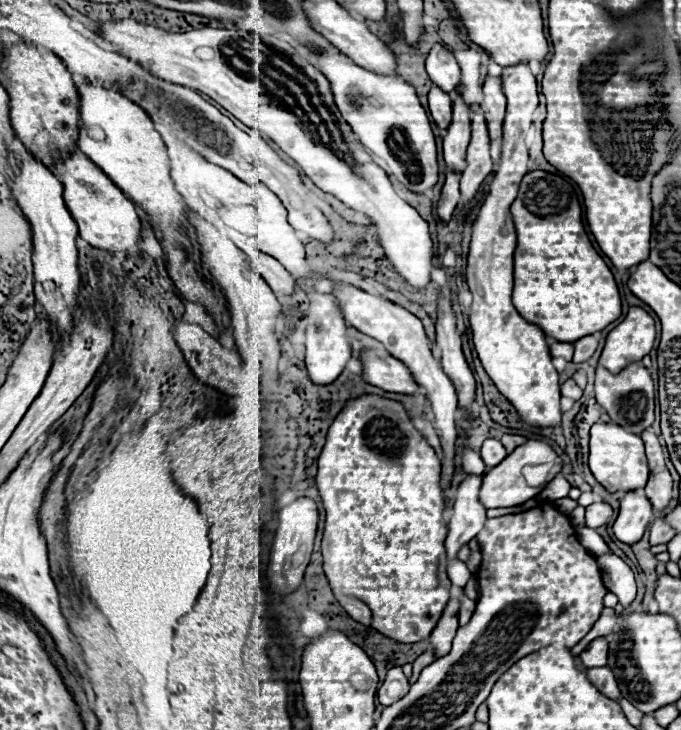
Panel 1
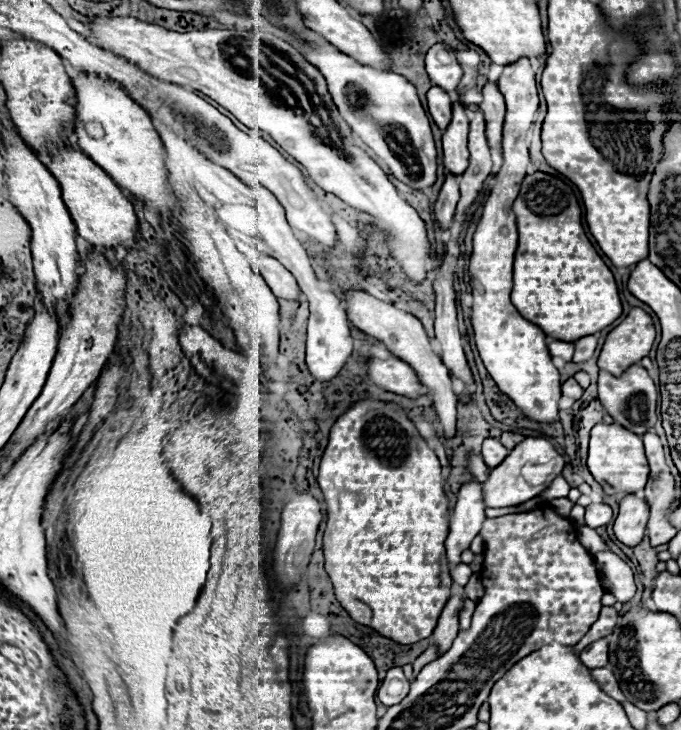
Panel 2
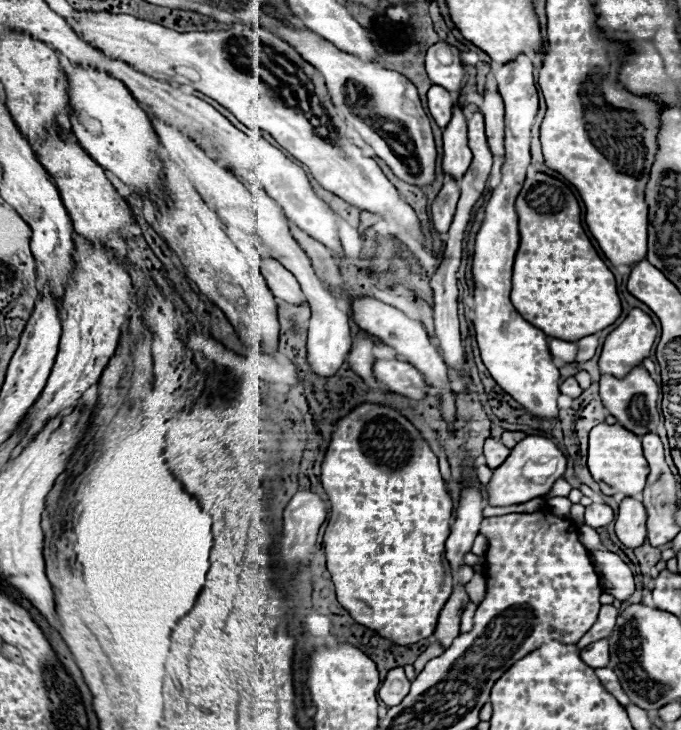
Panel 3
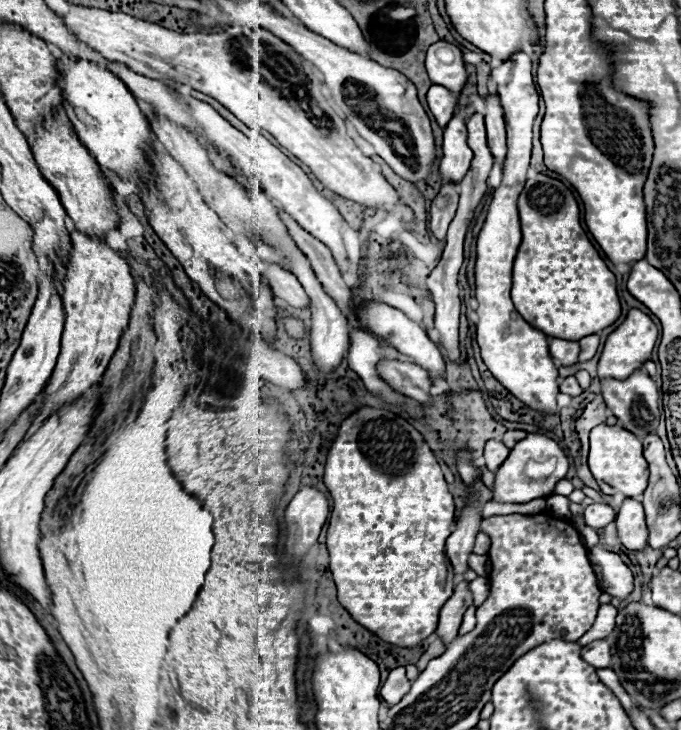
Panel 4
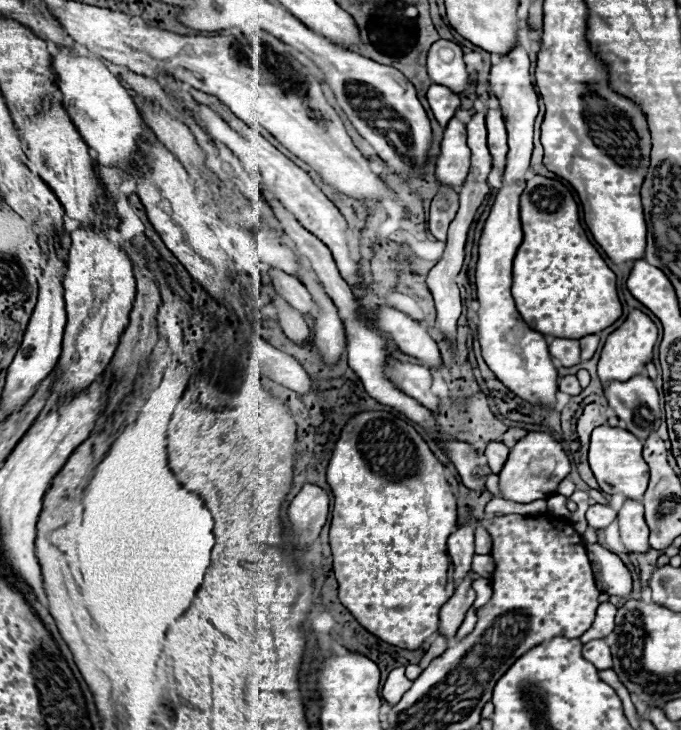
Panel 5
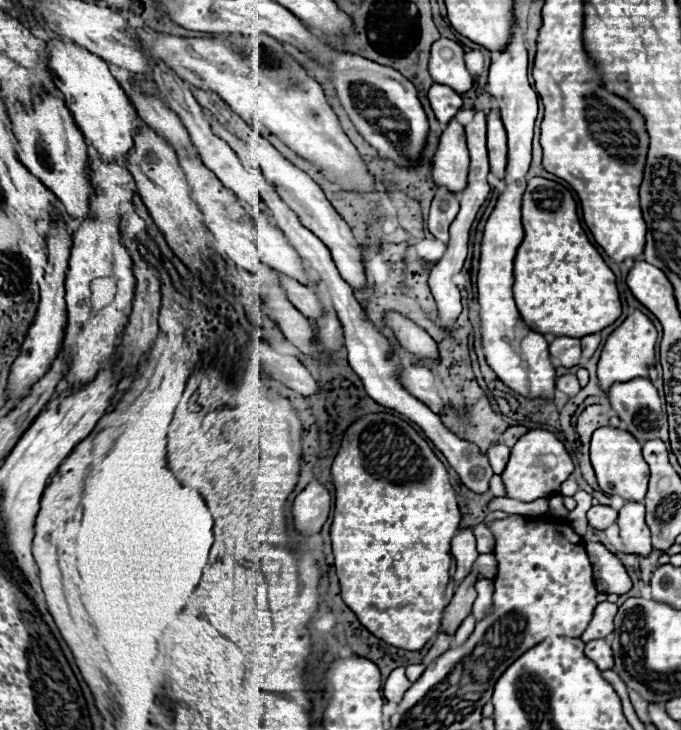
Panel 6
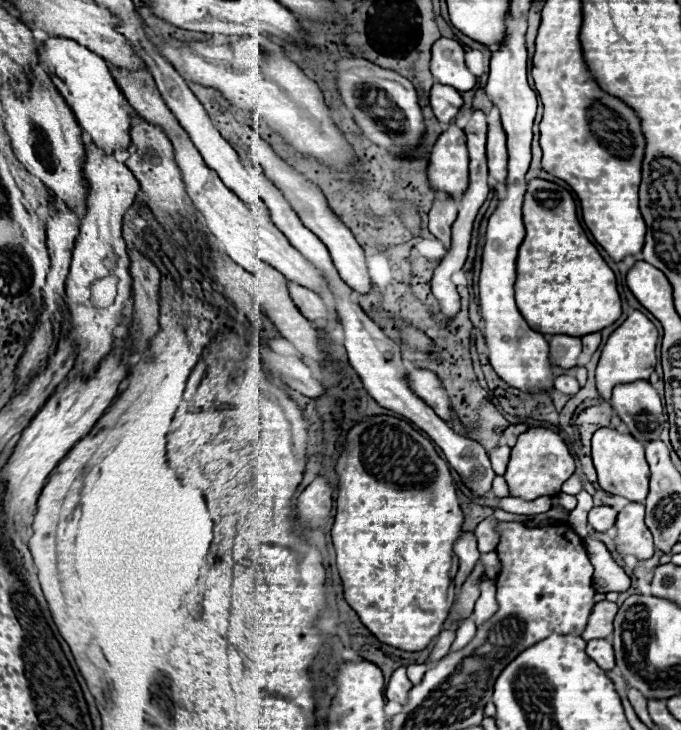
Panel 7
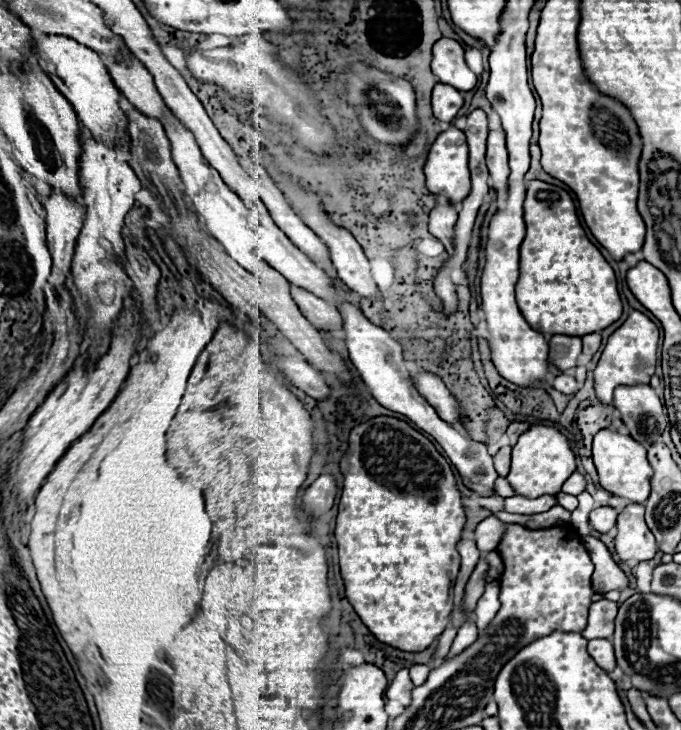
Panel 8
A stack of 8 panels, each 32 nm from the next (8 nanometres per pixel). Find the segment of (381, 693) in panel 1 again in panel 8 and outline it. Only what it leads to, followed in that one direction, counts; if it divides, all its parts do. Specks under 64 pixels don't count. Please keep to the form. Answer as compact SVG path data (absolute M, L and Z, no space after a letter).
M402 668L402 670L396 674L394 682L388 686L386 698L388 698L388 700L398 700L398 702L402 702L402 704L406 706L406 704L410 704L410 692L412 692L412 690L414 690L414 684L412 684L412 680L410 680L410 676L408 676L408 670Z

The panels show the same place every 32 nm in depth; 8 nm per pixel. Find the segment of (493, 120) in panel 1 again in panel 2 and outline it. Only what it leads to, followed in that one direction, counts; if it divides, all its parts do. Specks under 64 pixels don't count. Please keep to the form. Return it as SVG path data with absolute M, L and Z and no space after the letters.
M496 84L484 86L484 102L480 104L480 110L486 116L486 136L490 148L502 150L502 124L504 124L504 96L500 94Z

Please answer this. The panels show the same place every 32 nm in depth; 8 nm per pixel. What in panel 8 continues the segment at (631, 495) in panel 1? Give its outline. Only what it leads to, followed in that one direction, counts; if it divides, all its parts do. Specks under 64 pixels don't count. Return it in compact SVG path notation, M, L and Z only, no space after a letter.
M628 504L618 514L618 534L616 534L616 552L622 562L636 560L648 562L656 556L658 546L644 522L644 506L642 504Z

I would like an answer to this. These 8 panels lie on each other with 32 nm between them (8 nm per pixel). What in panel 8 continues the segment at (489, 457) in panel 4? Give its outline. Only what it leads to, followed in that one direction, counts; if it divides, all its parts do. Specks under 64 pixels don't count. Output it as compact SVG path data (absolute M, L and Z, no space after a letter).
M506 446L506 448L502 448L498 454L494 454L494 466L496 466L496 472L500 474L500 476L508 476L508 472L510 472L510 456L512 456L512 448L510 446Z

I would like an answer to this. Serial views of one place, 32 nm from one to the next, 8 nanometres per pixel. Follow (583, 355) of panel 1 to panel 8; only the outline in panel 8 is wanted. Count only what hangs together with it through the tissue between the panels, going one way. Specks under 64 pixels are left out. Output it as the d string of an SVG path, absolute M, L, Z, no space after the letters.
M600 334L582 336L582 342L584 342L584 354L586 356L592 356L600 348Z

